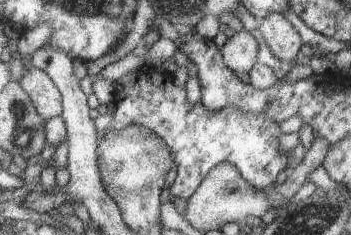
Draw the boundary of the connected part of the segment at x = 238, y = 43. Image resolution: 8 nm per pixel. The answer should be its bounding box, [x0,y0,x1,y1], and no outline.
[221,31,259,76]

